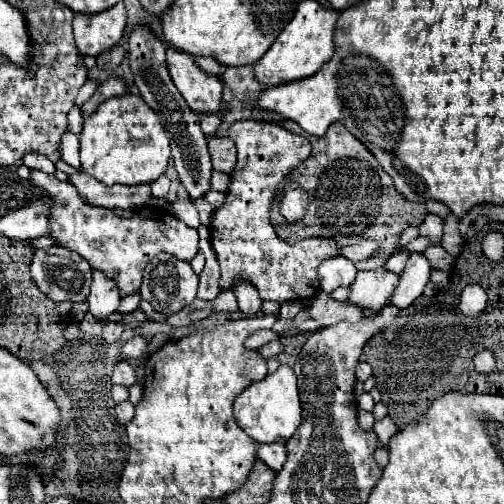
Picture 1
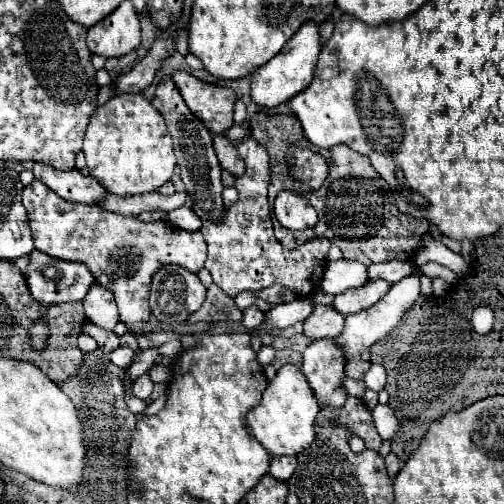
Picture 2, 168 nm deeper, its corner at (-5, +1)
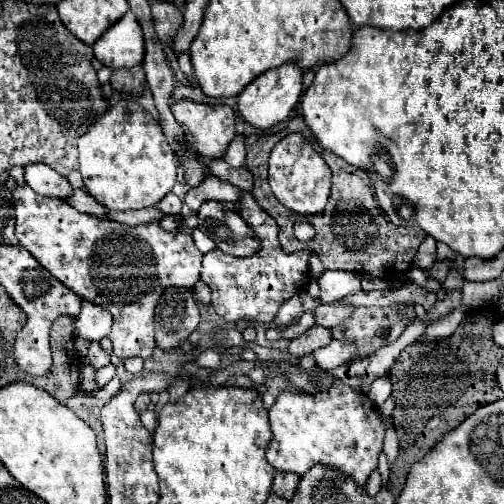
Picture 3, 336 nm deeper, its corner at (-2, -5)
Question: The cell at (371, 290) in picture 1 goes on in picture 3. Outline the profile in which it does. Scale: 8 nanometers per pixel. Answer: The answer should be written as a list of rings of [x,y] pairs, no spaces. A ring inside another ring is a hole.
[[[322,303],[320,307],[316,307],[316,323],[322,327],[336,327],[336,323],[348,319],[348,315],[352,315],[352,305],[340,305],[340,303]]]

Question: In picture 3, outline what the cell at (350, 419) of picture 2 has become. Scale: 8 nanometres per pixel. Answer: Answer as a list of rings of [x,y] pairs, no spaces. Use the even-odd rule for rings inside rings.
[[[338,381],[338,385],[334,385],[332,389],[322,391],[322,393],[282,391],[270,409],[270,429],[272,429],[272,439],[270,439],[270,445],[266,451],[266,459],[274,469],[304,475],[304,471],[308,471],[312,465],[326,463],[326,465],[334,465],[340,471],[354,477],[354,481],[358,485],[364,485],[370,471],[378,465],[378,455],[382,451],[384,431],[386,431],[386,427],[382,425],[382,421],[378,417],[376,407],[370,403],[370,399],[364,393],[356,393],[352,387],[348,387],[340,381]]]

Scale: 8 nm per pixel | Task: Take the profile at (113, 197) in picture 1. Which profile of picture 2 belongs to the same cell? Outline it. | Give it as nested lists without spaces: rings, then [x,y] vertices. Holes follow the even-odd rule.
[[[35,163],[33,173],[37,181],[41,181],[43,185],[47,185],[51,191],[55,191],[59,197],[67,201],[93,205],[107,195],[107,191],[93,177],[85,177],[77,169],[57,171],[45,163]]]

